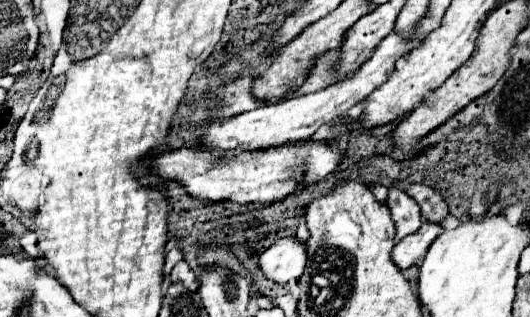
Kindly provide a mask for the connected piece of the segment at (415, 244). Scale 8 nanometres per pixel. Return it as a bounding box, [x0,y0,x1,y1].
[392,219,454,269]

